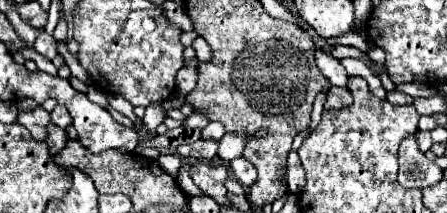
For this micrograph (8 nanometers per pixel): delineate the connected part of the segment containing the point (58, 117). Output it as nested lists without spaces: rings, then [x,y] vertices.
[[[56,105],[54,111],[50,113],[50,117],[52,117],[52,123],[58,125],[58,127],[62,127],[62,129],[66,129],[72,123],[70,121],[70,113],[66,113],[66,107],[64,105]]]

